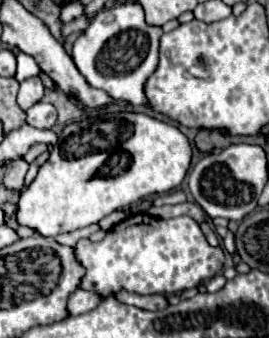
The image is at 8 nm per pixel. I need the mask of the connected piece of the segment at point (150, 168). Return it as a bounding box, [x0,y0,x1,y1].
[16,113,192,237]

